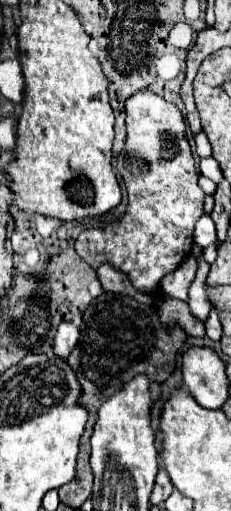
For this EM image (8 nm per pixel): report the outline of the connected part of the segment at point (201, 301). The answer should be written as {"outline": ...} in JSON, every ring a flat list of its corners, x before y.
{"outline":[[203,253,195,256,198,262,197,276,189,288,189,308,193,316,197,316,201,322,207,320,207,314,211,310,211,302,207,296,207,274,209,274,209,264,205,264]]}

